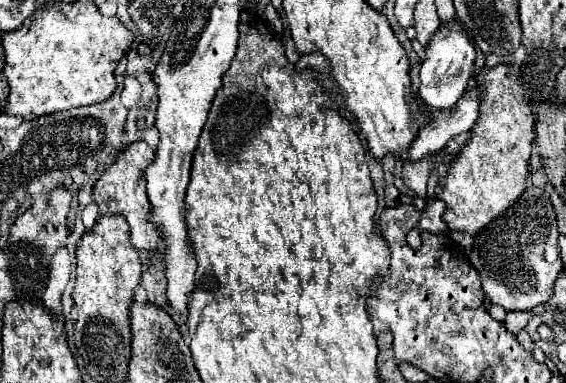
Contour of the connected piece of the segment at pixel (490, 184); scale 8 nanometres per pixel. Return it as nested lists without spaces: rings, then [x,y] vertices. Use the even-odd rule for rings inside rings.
[[[496,64],[492,68],[482,68],[476,76],[476,84],[480,88],[480,114],[476,124],[470,130],[468,142],[462,146],[460,154],[454,158],[454,162],[448,168],[448,174],[442,180],[438,180],[436,186],[436,198],[446,204],[446,212],[442,214],[442,220],[448,224],[450,230],[460,230],[468,234],[476,234],[478,228],[484,228],[488,220],[494,220],[494,216],[500,216],[520,192],[526,188],[528,178],[528,160],[532,152],[532,140],[534,140],[534,116],[528,104],[524,104],[524,88],[520,86],[518,78],[518,66],[514,64]]]

